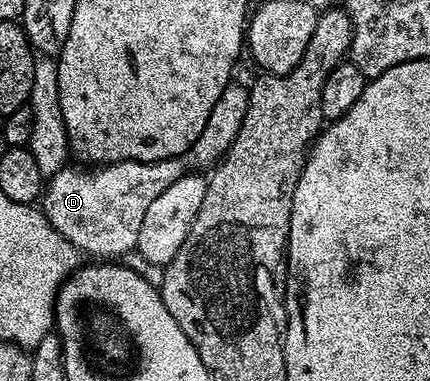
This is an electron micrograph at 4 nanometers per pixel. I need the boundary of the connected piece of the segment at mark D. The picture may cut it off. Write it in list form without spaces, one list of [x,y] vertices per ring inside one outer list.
[[[229,83],[223,94],[219,94],[219,102],[215,102],[211,118],[207,126],[203,126],[203,134],[199,134],[197,141],[181,156],[155,162],[120,160],[100,165],[96,171],[85,166],[59,169],[43,188],[43,211],[51,226],[82,254],[89,255],[90,252],[93,258],[123,258],[134,251],[147,206],[151,206],[171,182],[179,182],[179,178],[205,170],[201,168],[209,170],[220,164],[235,142],[235,134],[239,134],[239,126],[243,126],[243,118],[247,118],[249,102],[249,88],[237,83]]]

